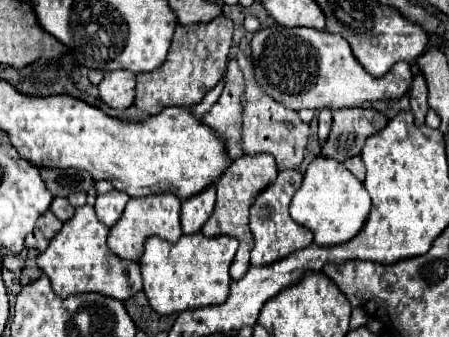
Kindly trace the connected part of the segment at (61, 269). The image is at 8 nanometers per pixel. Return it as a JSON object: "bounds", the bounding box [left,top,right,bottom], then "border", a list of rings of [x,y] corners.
{"bounds":[36,206,142,302],"border":[[[92,206],[76,208],[76,214],[64,222],[62,230],[50,240],[48,248],[36,258],[38,268],[50,278],[52,290],[66,298],[80,292],[98,292],[110,298],[120,298],[122,302],[142,290],[140,264],[132,260],[118,258],[108,246],[108,230],[94,214]]]}

